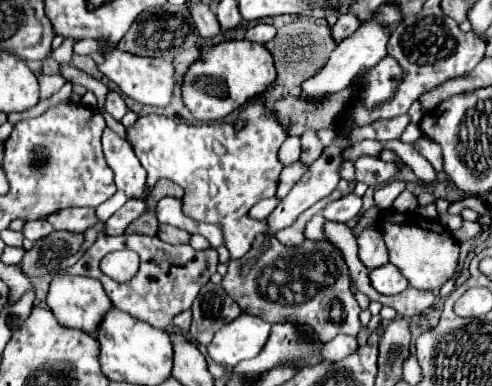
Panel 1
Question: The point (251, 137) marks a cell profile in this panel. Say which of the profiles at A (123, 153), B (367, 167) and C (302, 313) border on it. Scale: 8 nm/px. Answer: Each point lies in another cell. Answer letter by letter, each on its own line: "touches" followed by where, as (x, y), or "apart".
A: touches (139, 162)
B: apart
C: touches (249, 249)

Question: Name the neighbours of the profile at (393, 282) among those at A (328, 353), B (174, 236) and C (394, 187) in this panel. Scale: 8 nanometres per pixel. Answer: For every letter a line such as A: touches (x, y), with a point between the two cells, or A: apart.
A: apart
B: apart
C: apart

